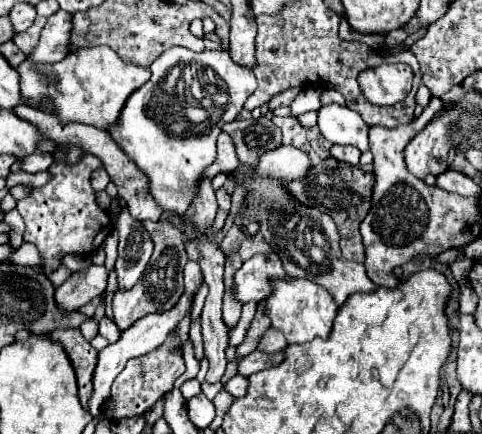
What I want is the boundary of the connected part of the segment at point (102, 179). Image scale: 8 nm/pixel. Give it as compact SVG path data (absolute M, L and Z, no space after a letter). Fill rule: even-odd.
M101 168L101 170L95 170L95 172L93 172L93 186L95 186L93 190L95 190L95 192L105 190L109 182L111 182L111 178L109 178L109 174L105 172L105 168Z

